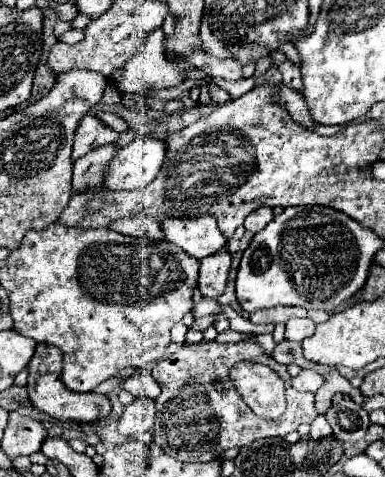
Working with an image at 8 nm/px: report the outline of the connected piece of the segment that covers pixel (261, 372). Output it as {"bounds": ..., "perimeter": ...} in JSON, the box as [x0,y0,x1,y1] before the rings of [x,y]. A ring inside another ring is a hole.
{"bounds":[229,361,287,419],"perimeter":[[[249,361],[237,363],[229,379],[243,401],[263,419],[279,419],[287,407],[283,379],[265,365],[253,365]]]}

